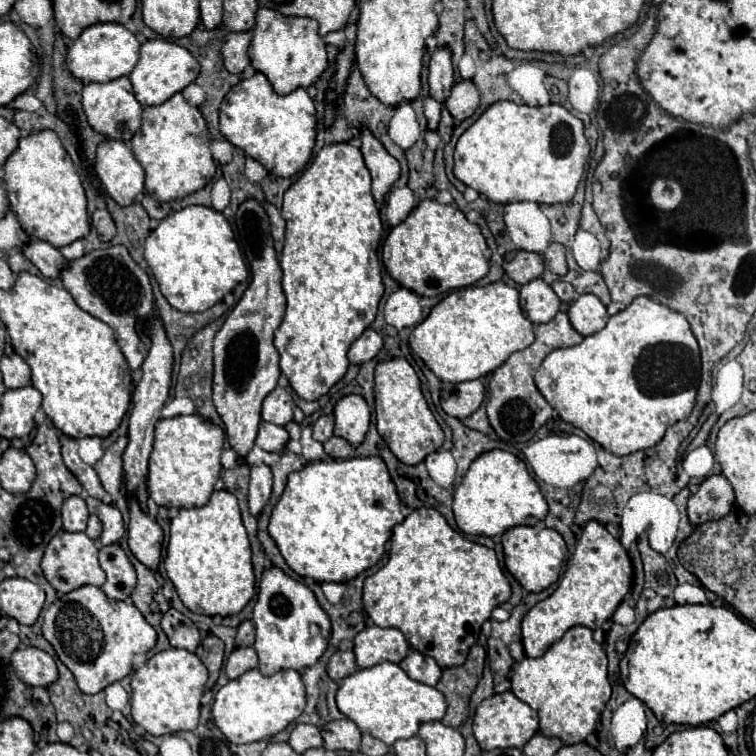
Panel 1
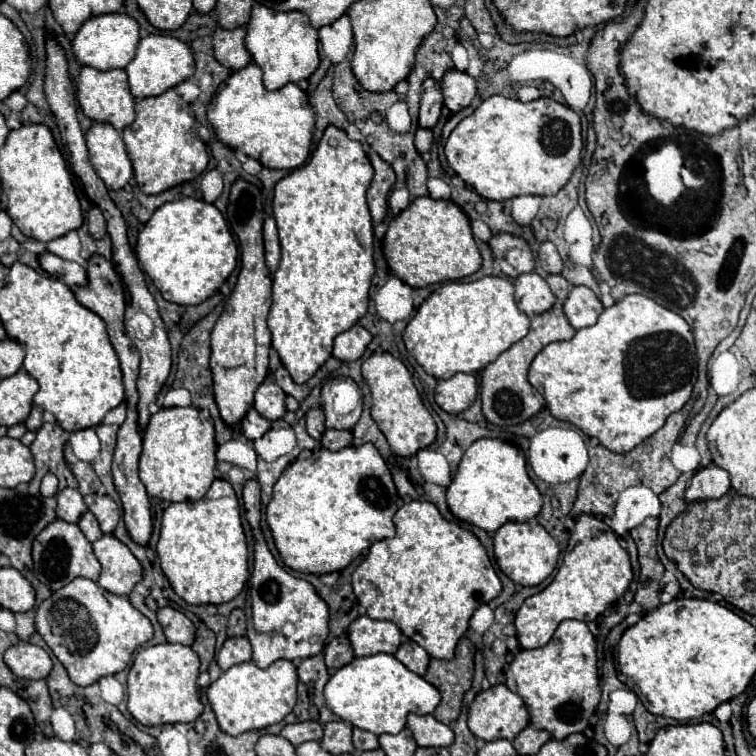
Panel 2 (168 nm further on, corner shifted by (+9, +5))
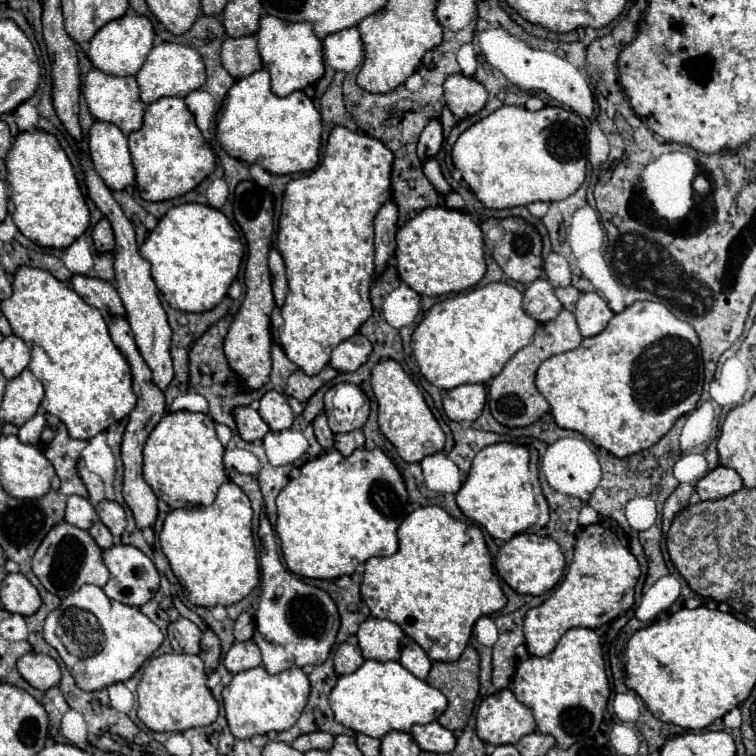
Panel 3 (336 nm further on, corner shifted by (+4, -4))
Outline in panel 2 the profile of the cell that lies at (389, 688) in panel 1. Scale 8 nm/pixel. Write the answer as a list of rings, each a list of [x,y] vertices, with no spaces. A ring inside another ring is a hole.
[[[377,653],[371,657],[359,657],[337,669],[325,685],[327,707],[349,721],[353,727],[371,731],[375,735],[399,733],[407,725],[407,715],[429,715],[441,701],[439,691],[417,673],[409,671],[393,655]]]

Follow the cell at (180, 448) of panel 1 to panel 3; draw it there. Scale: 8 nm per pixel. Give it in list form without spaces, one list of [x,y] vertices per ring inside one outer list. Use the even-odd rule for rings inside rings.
[[[188,410],[168,412],[146,440],[144,480],[170,508],[208,506],[214,502],[222,482],[228,480],[222,456],[224,446],[218,440],[214,420],[208,414]]]

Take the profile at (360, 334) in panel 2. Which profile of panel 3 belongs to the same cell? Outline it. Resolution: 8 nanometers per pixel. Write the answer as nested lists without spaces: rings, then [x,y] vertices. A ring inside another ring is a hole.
[[[354,334],[352,338],[340,342],[332,350],[330,366],[338,372],[354,372],[368,360],[370,352],[372,352],[372,344],[368,342],[368,338],[362,334]]]

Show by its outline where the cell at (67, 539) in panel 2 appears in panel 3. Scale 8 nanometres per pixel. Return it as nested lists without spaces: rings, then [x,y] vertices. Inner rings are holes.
[[[64,522],[56,524],[38,546],[32,558],[32,572],[48,592],[60,598],[70,596],[84,584],[96,584],[102,588],[110,578],[110,572],[102,560],[102,550],[98,548],[98,544],[94,544],[94,538],[86,530]]]

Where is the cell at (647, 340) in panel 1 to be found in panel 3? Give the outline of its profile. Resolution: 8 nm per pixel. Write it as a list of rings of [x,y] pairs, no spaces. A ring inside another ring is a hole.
[[[634,302],[632,306],[628,306],[624,312],[620,314],[614,314],[614,318],[608,322],[606,330],[592,336],[592,338],[584,338],[582,344],[570,352],[562,352],[562,354],[556,354],[548,360],[544,360],[536,372],[536,388],[538,392],[548,400],[550,404],[550,410],[552,410],[552,416],[556,420],[556,424],[560,428],[566,428],[566,430],[574,430],[574,432],[580,432],[584,434],[586,438],[590,438],[590,442],[598,448],[606,448],[610,454],[618,456],[618,458],[626,458],[630,454],[636,454],[636,452],[642,452],[642,450],[648,450],[652,448],[670,428],[672,424],[692,412],[696,408],[696,402],[700,400],[700,394],[702,394],[702,382],[704,382],[704,370],[702,370],[702,360],[700,360],[700,346],[698,346],[698,334],[696,330],[688,324],[688,322],[682,322],[678,320],[664,304],[656,304],[656,302]]]

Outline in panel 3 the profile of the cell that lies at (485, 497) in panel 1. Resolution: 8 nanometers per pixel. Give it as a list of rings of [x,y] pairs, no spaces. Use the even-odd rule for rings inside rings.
[[[498,442],[482,448],[472,460],[470,474],[456,494],[460,510],[484,526],[492,538],[510,540],[520,532],[538,532],[549,521],[549,506],[538,482],[539,455],[531,446]]]

